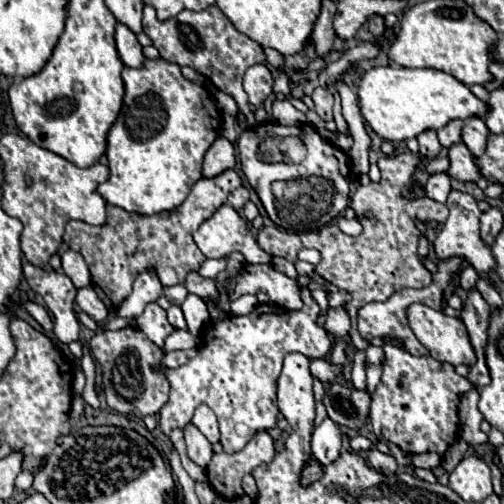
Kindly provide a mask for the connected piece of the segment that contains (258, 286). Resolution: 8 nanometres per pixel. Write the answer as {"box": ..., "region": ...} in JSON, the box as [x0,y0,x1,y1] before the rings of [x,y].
{"box":[226,263,302,309],"region":[[[244,263],[238,273],[234,273],[226,281],[226,293],[228,299],[234,301],[240,295],[256,295],[258,291],[264,291],[272,303],[284,307],[284,309],[302,309],[300,289],[298,283],[284,273],[276,271],[272,265],[252,265]]]}

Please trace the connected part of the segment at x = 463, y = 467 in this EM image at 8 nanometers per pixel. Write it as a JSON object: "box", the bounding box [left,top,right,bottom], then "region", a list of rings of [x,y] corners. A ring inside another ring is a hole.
{"box":[448,455,492,503],"region":[[[476,455],[464,457],[450,473],[448,483],[464,501],[482,503],[484,497],[492,495],[490,467]]]}

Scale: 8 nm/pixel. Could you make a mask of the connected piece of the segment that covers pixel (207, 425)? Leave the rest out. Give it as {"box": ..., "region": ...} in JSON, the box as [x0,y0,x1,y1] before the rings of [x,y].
{"box":[190,405,220,443],"region":[[[200,405],[200,407],[196,409],[194,417],[190,419],[190,425],[198,427],[200,433],[202,433],[210,443],[216,443],[216,441],[220,439],[216,415],[214,415],[214,411],[212,411],[208,405]]]}

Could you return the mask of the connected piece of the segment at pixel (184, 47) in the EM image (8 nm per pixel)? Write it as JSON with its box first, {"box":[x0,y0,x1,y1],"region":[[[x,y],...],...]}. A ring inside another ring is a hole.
{"box":[142,5,266,127],"region":[[[146,5],[142,25],[144,25],[144,33],[150,37],[152,45],[160,51],[162,59],[172,61],[180,67],[188,65],[194,71],[208,77],[218,89],[222,89],[234,97],[240,113],[244,113],[244,117],[246,117],[248,127],[252,127],[256,123],[254,113],[248,109],[248,95],[244,93],[242,77],[250,65],[266,63],[266,55],[264,55],[262,47],[256,45],[256,41],[252,41],[250,37],[244,37],[240,31],[236,31],[234,25],[224,17],[224,13],[220,13],[220,9],[216,5],[212,5],[204,11],[198,11],[198,13],[184,11],[168,21],[158,21],[156,11],[150,5]]]}

